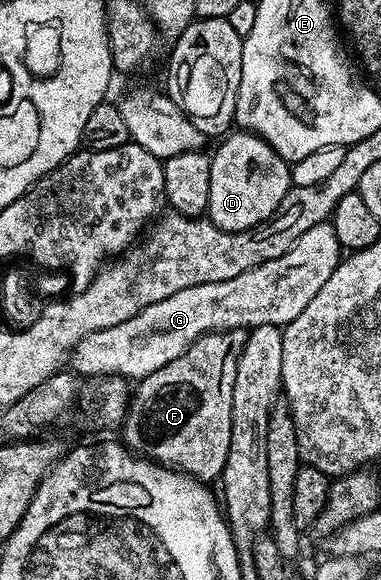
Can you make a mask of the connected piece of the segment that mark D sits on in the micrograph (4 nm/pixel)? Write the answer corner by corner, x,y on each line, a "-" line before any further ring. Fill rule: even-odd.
232,132
221,142
224,143
210,154
210,200
206,217
226,232
249,230
254,224
266,221
293,186
290,164
256,134

